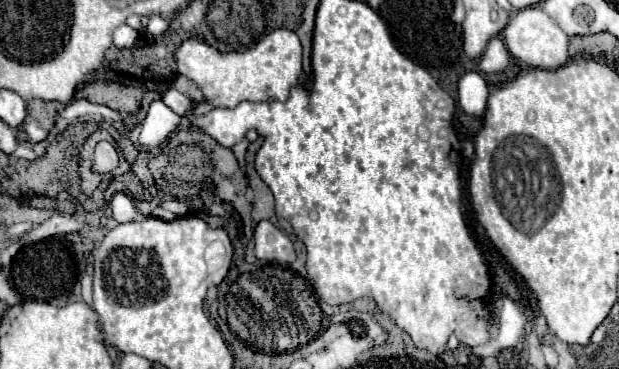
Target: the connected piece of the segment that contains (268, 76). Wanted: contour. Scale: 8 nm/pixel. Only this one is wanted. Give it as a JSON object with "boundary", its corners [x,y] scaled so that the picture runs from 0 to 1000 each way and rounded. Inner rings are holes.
{"boundary":[[[457,76],[441,81],[399,146],[396,141],[357,146],[338,119],[321,114],[318,103],[305,103],[283,136],[283,157],[289,201],[309,211],[328,249],[331,271],[318,276],[318,293],[312,298],[315,314],[328,314],[328,304],[341,304],[341,293],[380,293],[393,271],[460,276],[467,266],[467,244],[483,222],[483,206],[489,195],[483,98]]]}

